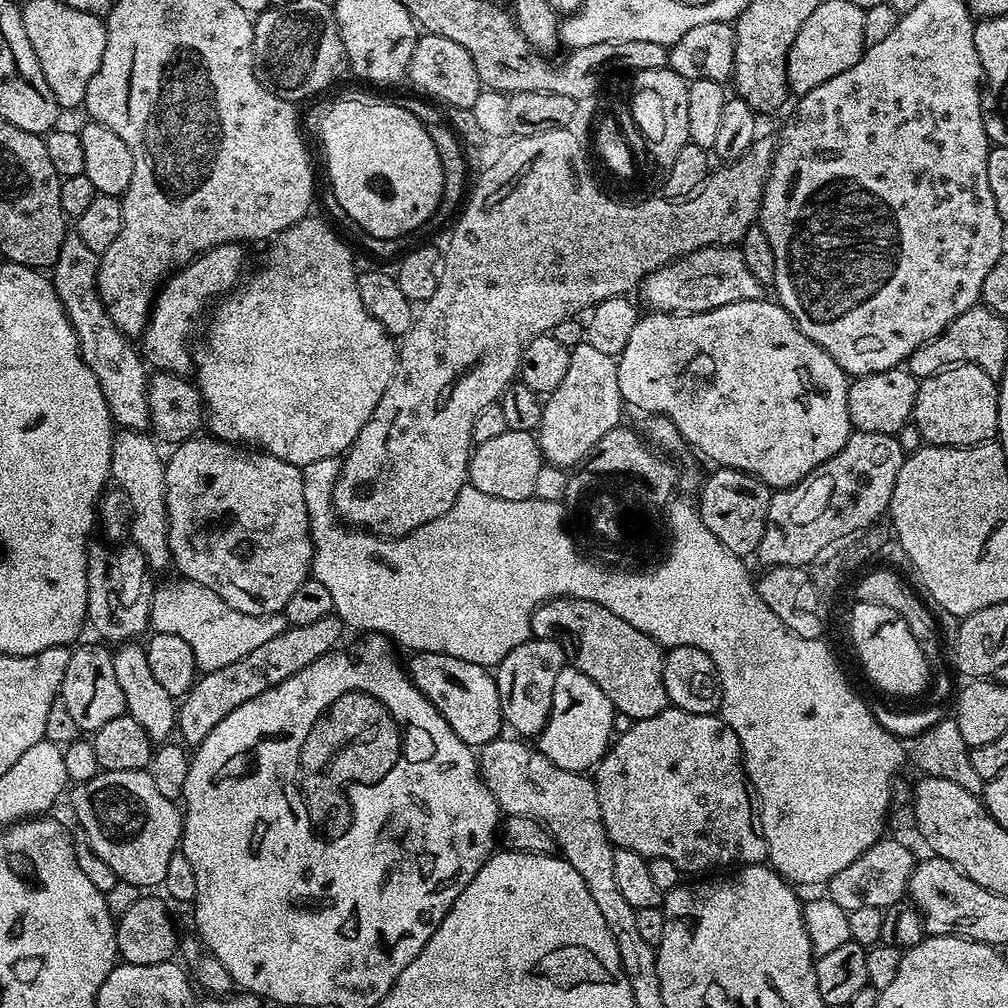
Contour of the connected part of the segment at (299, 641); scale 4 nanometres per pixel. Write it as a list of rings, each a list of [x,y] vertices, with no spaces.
[[[335,614],[318,618],[316,622],[310,622],[310,626],[289,626],[244,658],[231,662],[222,669],[203,673],[179,701],[176,713],[176,727],[178,736],[181,736],[179,739],[188,746],[201,744],[206,734],[210,734],[210,730],[214,730],[214,726],[218,726],[218,722],[222,722],[222,718],[230,714],[230,710],[242,706],[242,702],[250,702],[250,698],[258,698],[258,694],[266,690],[277,688],[282,682],[286,682],[286,678],[290,678],[290,674],[306,670],[310,662],[333,651],[341,643],[340,631],[345,631],[345,628],[346,625]]]

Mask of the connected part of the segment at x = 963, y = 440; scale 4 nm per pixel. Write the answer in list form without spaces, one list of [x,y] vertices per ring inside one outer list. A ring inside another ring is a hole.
[[[954,364],[937,370],[932,376],[923,377],[918,383],[911,423],[918,426],[925,445],[940,444],[943,448],[969,448],[975,444],[989,443],[998,433],[997,381],[986,370],[973,364]]]

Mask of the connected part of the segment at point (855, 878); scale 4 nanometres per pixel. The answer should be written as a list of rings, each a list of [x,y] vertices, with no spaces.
[[[881,838],[874,846],[870,846],[870,850],[854,858],[850,866],[838,870],[838,874],[834,874],[834,878],[827,882],[827,899],[838,902],[838,906],[842,906],[847,913],[859,910],[862,906],[874,906],[883,910],[901,903],[905,899],[918,860],[917,857],[912,857],[911,850],[902,841],[888,839]]]

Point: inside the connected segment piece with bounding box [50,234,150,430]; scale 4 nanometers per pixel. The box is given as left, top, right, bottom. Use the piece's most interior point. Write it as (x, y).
(118, 365)

